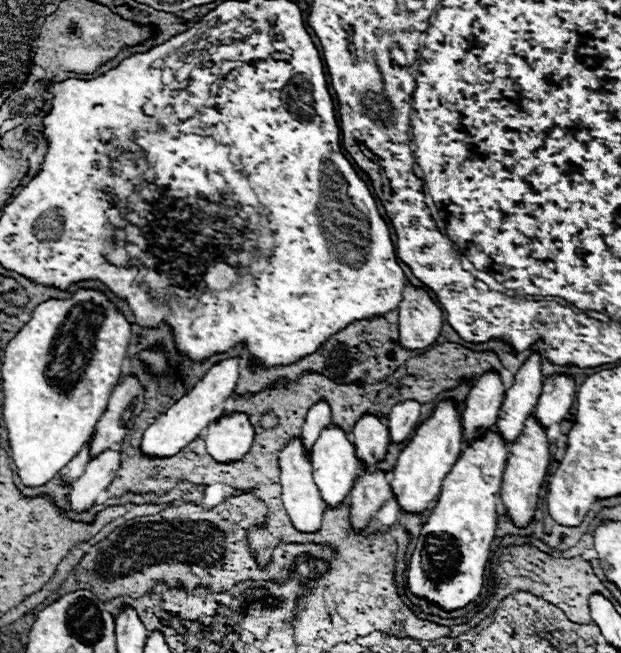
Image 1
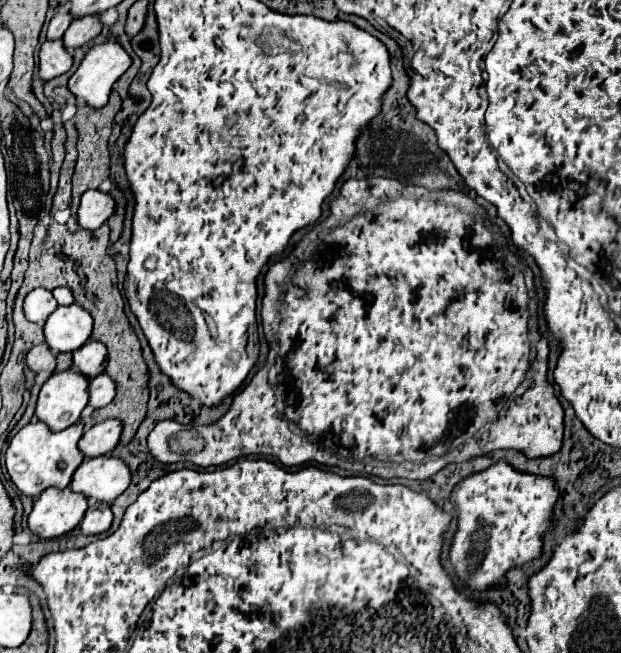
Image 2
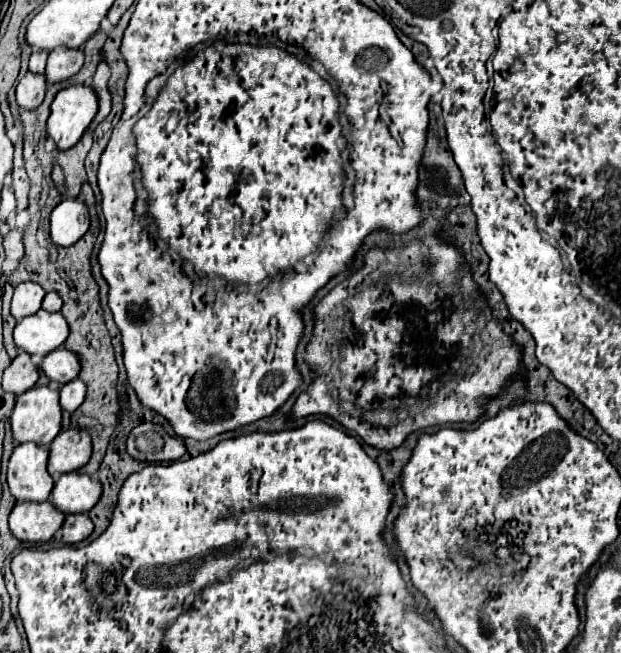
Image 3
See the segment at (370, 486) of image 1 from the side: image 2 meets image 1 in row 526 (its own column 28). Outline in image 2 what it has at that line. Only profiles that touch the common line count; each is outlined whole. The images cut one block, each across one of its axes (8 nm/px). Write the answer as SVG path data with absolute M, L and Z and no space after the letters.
M38 344L34 346L30 352L28 352L28 358L26 358L26 364L30 370L34 372L54 372L52 370L52 360L56 360L56 356L50 352L48 344Z

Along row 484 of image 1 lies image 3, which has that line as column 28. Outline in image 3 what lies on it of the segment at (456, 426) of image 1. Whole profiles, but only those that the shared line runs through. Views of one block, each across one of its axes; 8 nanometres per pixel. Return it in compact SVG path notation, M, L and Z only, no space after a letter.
M34 386L16 398L12 412L12 432L16 442L36 442L50 446L62 428L62 408L58 388Z

